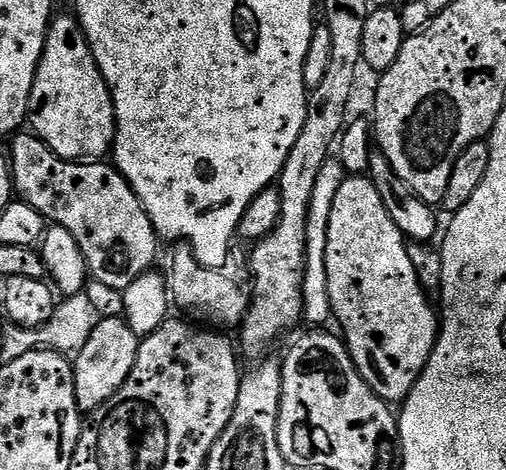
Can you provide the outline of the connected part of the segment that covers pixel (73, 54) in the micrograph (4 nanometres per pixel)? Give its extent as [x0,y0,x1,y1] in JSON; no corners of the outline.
[28,16,116,161]

